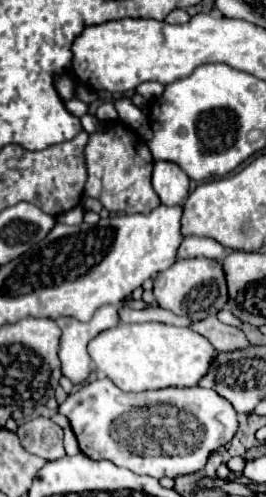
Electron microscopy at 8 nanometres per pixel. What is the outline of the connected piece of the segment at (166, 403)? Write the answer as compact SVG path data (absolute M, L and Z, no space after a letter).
M103 377L93 383L83 385L79 391L71 393L63 405L59 405L59 413L63 413L73 433L77 435L81 451L91 459L107 459L115 465L127 467L139 475L151 475L155 479L161 477L179 477L191 475L205 467L211 453L215 453L221 445L229 443L235 437L235 419L237 411L233 405L219 397L213 389L189 387L189 389L157 389L143 393L127 393L121 391L111 379Z

